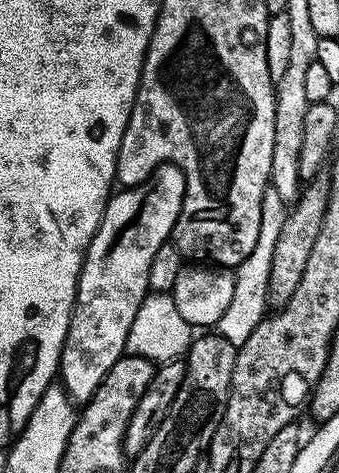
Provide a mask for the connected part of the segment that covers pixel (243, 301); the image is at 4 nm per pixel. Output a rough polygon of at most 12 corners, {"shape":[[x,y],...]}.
{"shape":[[265,188],[259,241],[235,268],[216,334],[238,347],[267,314],[271,253],[287,205]]}

